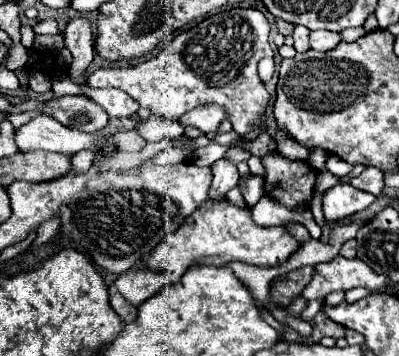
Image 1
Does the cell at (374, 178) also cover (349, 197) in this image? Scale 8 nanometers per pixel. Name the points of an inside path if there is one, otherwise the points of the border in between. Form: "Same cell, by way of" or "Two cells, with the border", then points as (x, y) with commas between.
Two cells, with the border (349, 184), (352, 185), (354, 188), (357, 188), (358, 190), (369, 192), (370, 194), (373, 194), (376, 197)

